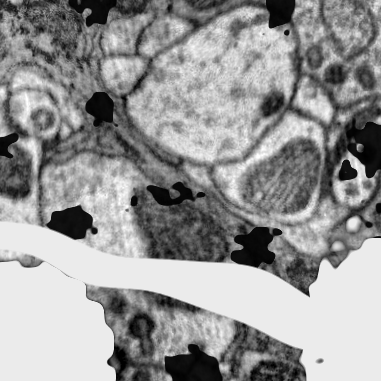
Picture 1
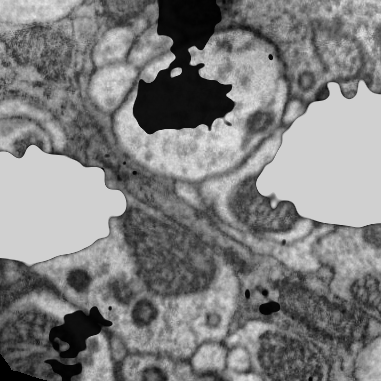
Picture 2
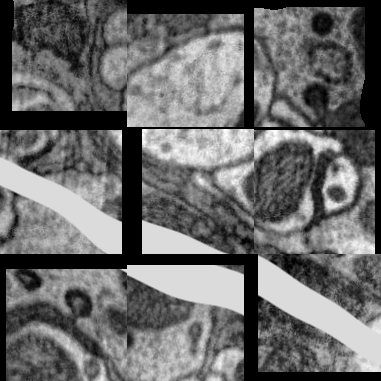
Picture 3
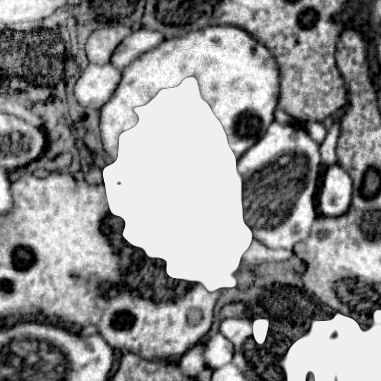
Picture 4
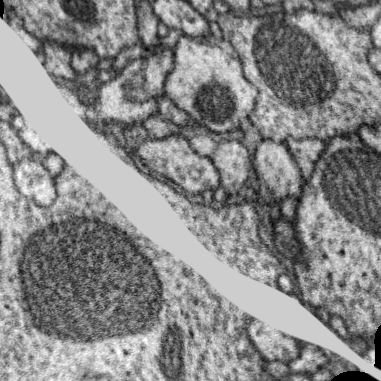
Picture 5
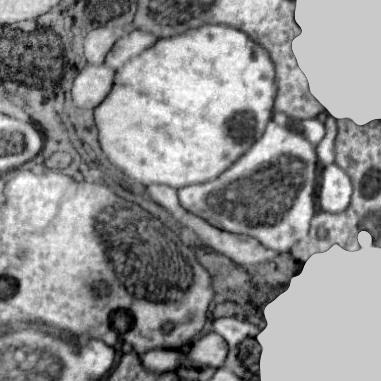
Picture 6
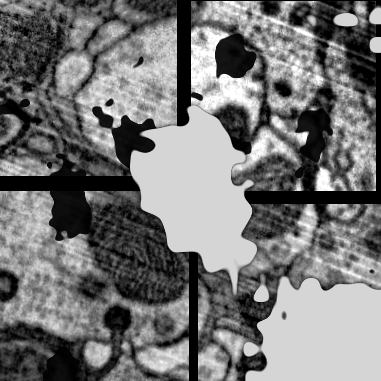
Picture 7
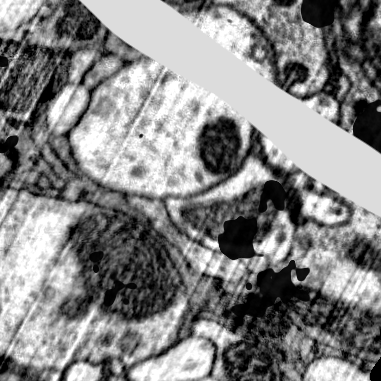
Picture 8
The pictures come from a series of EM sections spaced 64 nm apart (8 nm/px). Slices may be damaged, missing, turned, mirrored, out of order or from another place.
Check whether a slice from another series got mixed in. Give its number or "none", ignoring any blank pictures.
5

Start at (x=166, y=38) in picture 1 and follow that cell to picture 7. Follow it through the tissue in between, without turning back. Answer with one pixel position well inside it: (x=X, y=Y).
(x=114, y=30)

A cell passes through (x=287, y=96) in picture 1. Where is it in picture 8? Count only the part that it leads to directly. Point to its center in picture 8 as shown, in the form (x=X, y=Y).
(x=171, y=123)

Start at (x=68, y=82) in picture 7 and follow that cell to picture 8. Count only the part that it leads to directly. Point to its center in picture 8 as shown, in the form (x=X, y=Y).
(x=66, y=109)

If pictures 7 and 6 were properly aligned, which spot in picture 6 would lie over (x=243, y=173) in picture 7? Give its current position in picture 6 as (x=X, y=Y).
(x=249, y=172)

